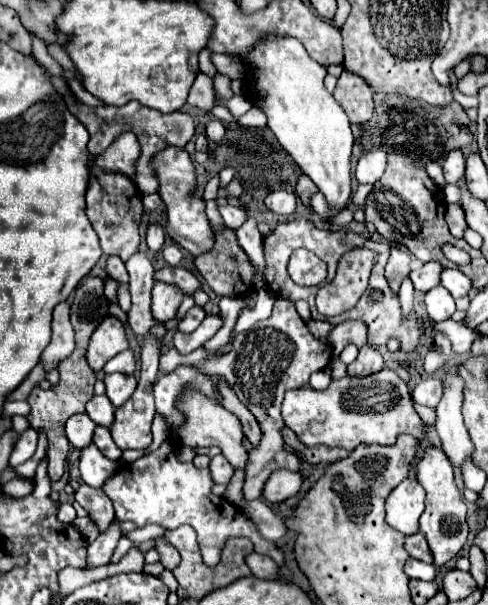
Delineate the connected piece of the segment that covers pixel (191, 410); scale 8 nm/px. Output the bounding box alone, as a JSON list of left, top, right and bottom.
[172,394,248,470]

